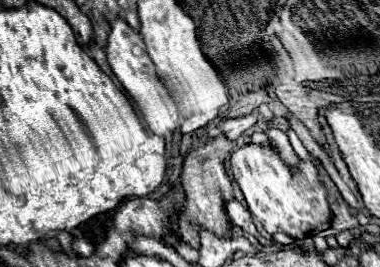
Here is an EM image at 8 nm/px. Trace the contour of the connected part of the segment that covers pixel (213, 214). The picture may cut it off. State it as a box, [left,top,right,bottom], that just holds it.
[179,135,237,249]

